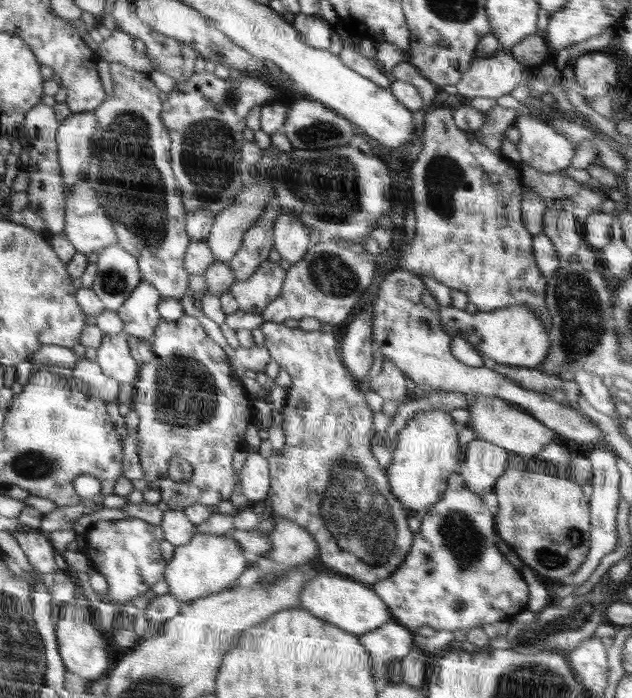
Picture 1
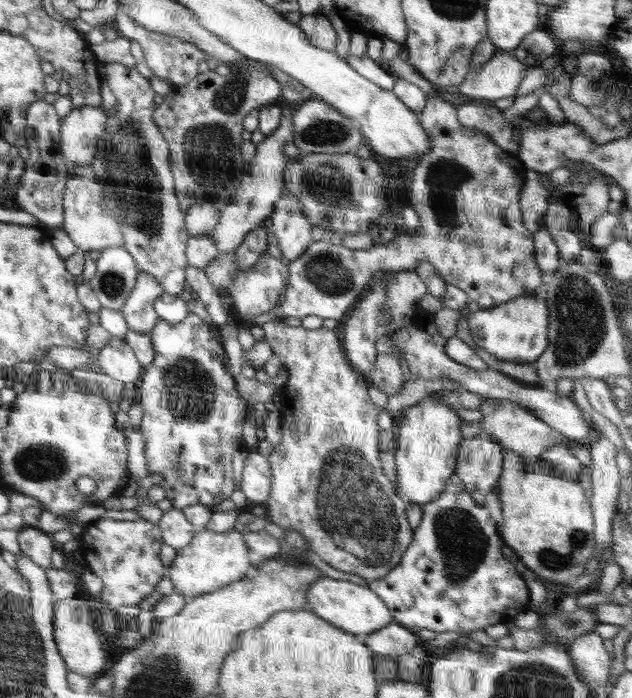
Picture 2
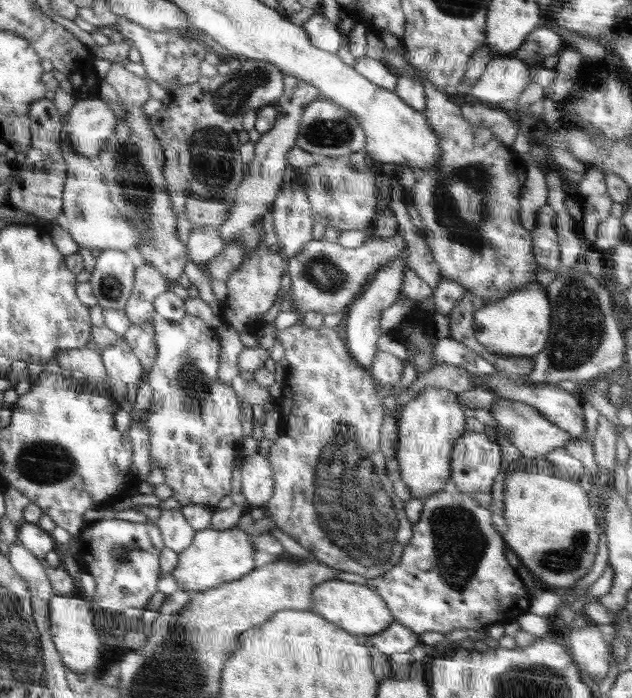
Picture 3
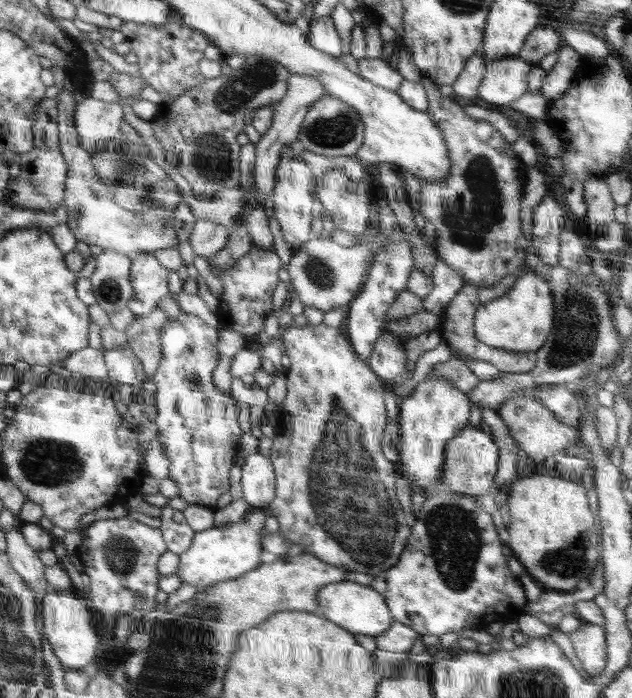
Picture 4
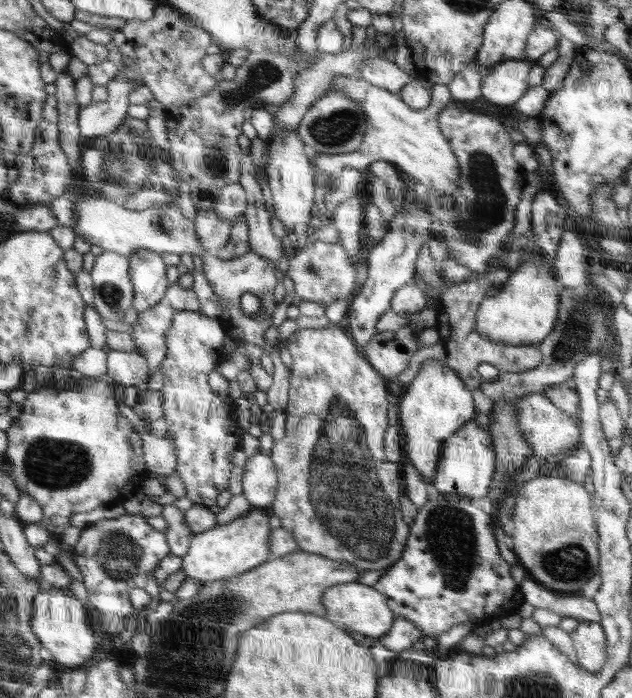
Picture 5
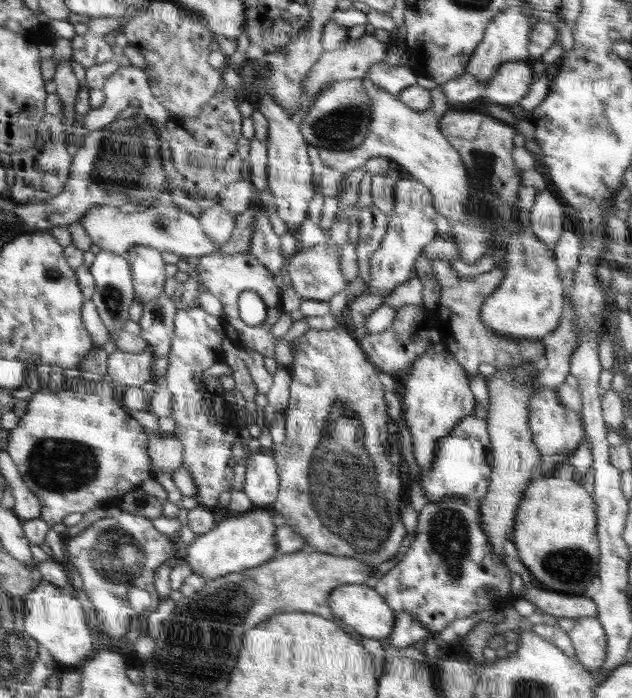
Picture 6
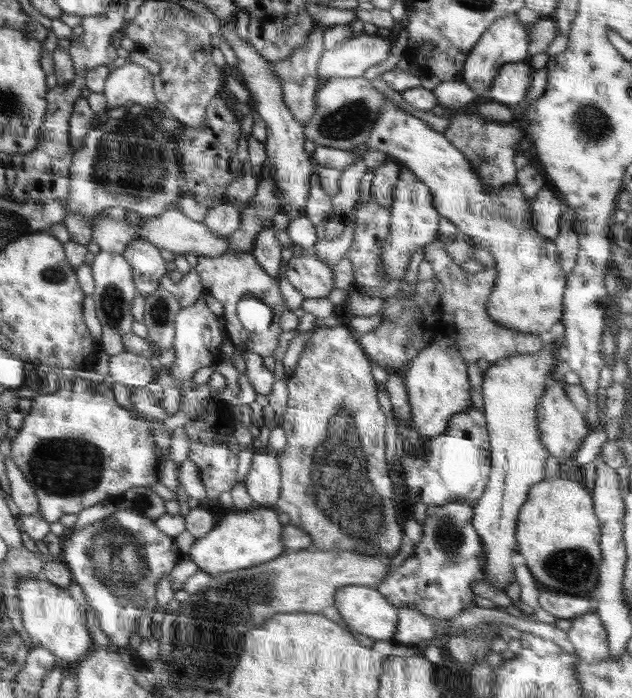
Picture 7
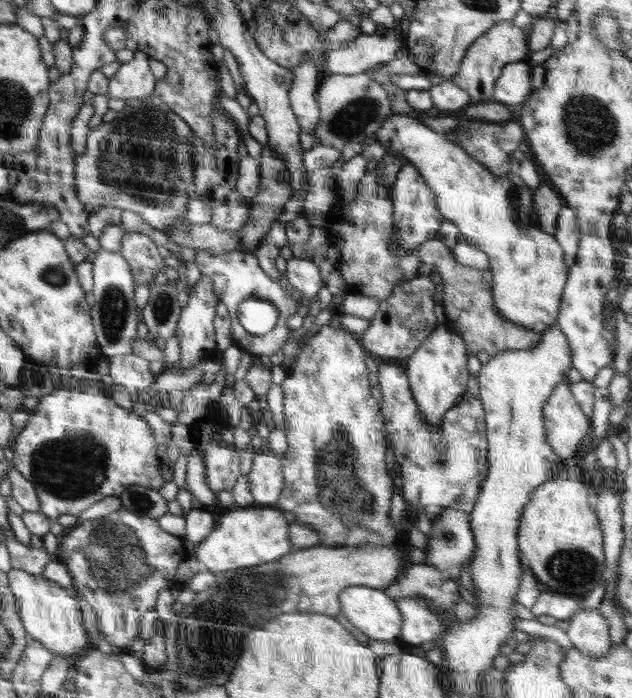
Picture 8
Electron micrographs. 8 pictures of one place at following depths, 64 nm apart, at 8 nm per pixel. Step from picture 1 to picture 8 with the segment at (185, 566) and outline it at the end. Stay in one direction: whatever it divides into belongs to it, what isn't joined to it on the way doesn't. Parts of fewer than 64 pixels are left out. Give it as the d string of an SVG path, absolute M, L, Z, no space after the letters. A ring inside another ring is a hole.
M275 505L264 508L233 507L222 516L213 532L195 545L193 556L213 573L240 570L276 560L294 550L288 540L289 525L283 515Z

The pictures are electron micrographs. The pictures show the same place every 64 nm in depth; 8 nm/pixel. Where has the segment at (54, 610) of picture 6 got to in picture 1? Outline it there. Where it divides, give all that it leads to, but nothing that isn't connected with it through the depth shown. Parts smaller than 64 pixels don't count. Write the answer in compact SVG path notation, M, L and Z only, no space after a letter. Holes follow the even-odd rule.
M79 596L64 602L64 604L56 609L56 642L58 650L63 660L63 666L67 672L76 674L88 682L102 679L108 674L108 666L110 658L105 649L104 633L98 631L92 625L92 617L94 610L88 603L82 600Z

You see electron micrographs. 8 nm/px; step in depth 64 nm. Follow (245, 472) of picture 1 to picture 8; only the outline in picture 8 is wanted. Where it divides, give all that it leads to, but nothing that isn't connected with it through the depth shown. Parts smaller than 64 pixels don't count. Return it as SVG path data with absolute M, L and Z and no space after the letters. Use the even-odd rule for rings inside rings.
M269 450L256 454L247 478L255 504L275 505L284 487L281 457Z

